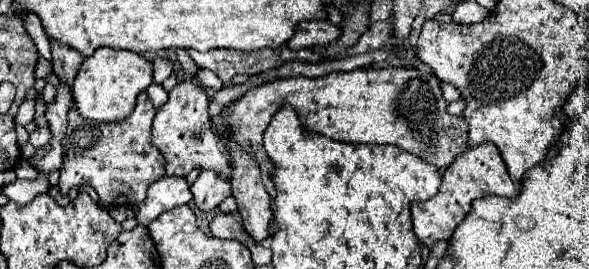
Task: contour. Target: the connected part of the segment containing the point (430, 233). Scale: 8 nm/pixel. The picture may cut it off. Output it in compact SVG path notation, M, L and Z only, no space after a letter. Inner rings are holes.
M481 143L477 147L469 147L445 173L441 189L435 197L427 201L411 203L411 217L415 235L427 245L433 247L437 241L449 241L457 229L457 225L471 211L471 203L479 197L499 195L499 197L517 197L519 191L507 173L507 165L493 143Z

